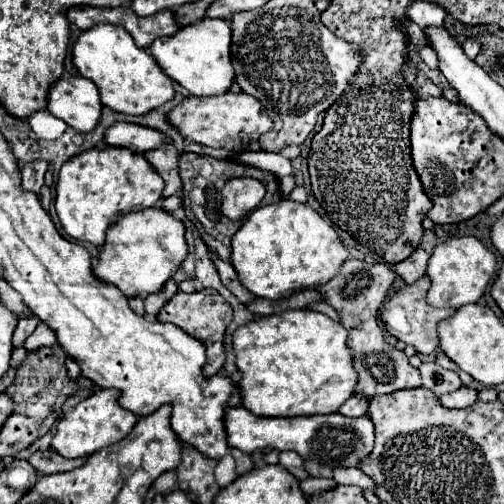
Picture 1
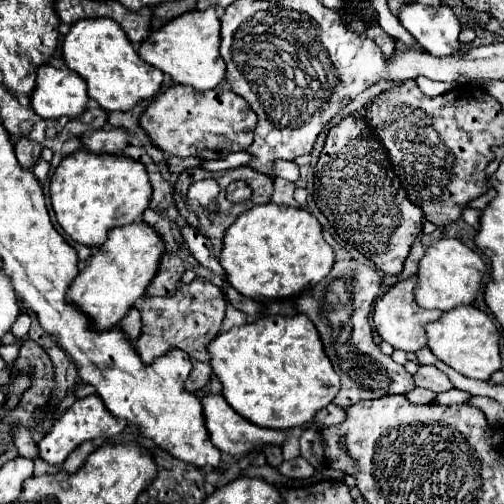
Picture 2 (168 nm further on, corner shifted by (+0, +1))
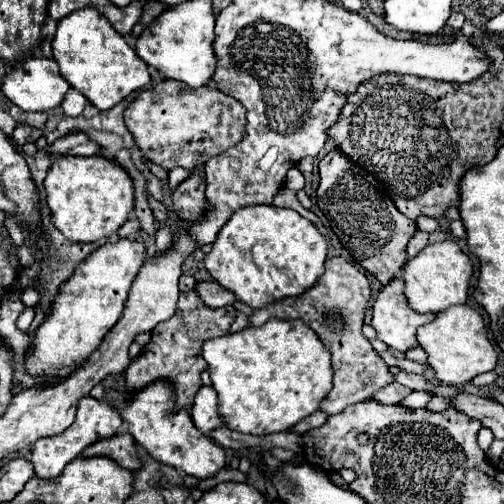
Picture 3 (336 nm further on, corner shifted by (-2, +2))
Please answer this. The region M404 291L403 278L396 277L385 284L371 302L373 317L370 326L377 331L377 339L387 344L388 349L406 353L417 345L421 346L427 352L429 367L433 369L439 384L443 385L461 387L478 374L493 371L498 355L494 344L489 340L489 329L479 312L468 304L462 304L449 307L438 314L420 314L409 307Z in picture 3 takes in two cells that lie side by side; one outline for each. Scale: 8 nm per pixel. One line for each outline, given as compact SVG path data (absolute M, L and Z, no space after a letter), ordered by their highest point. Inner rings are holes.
M401 276L396 277L385 284L381 290L379 290L379 295L376 296L376 299L371 302L373 317L370 326L377 331L377 339L387 344L388 349L396 350L401 353L406 353L418 345L417 330L424 324L432 322L436 316L436 314L420 314L412 310L412 308L409 307L404 291L405 282L403 278Z
M462 304L438 312L432 322L419 327L417 341L418 346L427 352L427 363L439 384L461 387L478 374L493 371L496 367L498 355L489 340L490 335L483 316L468 304Z

